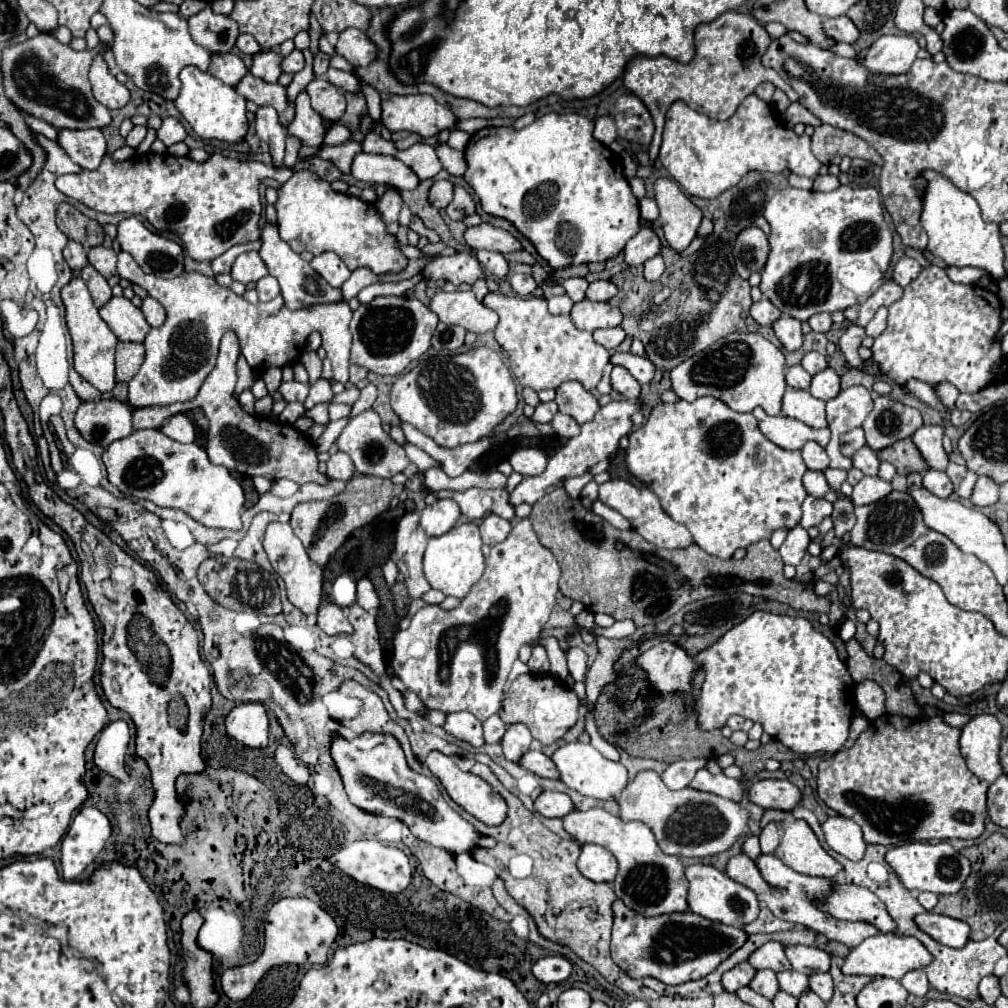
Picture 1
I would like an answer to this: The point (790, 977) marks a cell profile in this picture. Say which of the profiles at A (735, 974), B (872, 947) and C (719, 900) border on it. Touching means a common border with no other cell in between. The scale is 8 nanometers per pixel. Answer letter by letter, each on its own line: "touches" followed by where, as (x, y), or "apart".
A: apart
B: apart
C: apart

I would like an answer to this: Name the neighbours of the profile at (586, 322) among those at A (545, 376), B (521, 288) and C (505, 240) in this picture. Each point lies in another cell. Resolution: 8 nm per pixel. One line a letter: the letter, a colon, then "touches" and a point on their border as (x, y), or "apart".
A: touches (577, 326)
B: apart
C: apart

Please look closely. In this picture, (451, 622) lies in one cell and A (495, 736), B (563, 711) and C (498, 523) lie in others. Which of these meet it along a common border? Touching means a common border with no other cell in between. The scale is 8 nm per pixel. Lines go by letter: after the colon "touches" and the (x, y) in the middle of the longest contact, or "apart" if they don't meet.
A: touches (490, 715)
B: touches (555, 678)
C: touches (504, 539)

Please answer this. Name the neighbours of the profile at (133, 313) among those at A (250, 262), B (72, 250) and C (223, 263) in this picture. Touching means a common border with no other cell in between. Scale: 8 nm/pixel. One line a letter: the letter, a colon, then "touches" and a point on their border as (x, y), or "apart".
A: apart
B: apart
C: apart

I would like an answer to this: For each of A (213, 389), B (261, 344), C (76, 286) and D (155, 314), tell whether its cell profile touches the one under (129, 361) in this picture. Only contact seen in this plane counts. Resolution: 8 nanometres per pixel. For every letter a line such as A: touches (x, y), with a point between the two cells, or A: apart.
A: apart
B: touches (140, 365)
C: touches (114, 362)
D: apart

